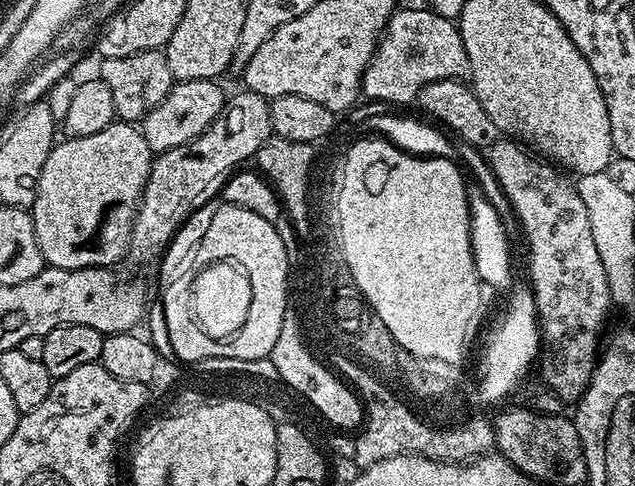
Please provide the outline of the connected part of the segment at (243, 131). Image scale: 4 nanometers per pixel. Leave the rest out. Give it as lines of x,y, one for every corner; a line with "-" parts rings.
243,88
240,94
230,95
224,105
222,115
201,136
197,136
187,146
178,146
158,155
152,161
151,171
147,177
147,186
139,198
139,208
135,212
135,223
131,229
130,257
140,258
143,262
151,262
160,257
170,246
172,238
180,226
192,217
211,197
218,195
227,179
244,164
250,163
255,153
265,144
265,140
272,137
271,103
262,98
257,92

